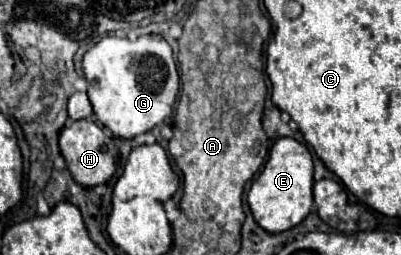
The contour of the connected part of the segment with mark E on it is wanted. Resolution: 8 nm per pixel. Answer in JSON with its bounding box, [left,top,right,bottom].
[248,137,312,233]

